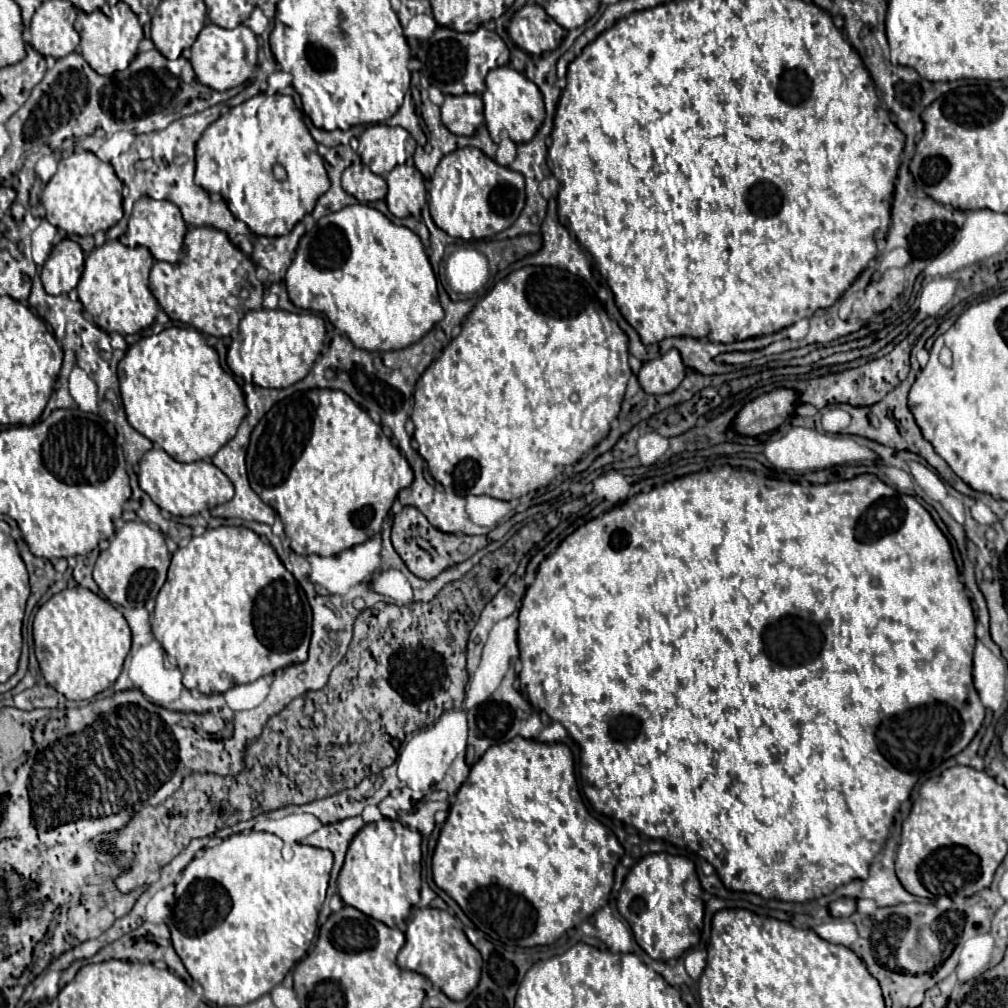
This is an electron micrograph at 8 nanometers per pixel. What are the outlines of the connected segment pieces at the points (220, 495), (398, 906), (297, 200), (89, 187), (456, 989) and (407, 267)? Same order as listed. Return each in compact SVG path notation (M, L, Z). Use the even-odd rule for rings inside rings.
M153 447L139 461L139 487L153 499L155 505L177 517L189 517L201 513L203 509L213 509L233 497L233 483L213 463L179 463L161 447Z
M391 819L367 823L349 843L345 863L337 877L337 889L347 905L387 927L399 927L407 919L411 907L419 903L421 835Z
M259 93L249 101L229 109L213 125L209 125L197 143L197 171L195 183L209 193L219 193L231 213L247 223L255 235L279 237L289 233L303 215L311 213L317 199L329 189L329 177L323 167L323 159L317 153L317 143L301 119L301 111L295 107L293 99L287 95L265 95ZM273 165L283 165L287 171L287 181L277 181L273 175Z
M79 151L59 161L57 173L43 189L41 203L45 207L47 221L57 229L67 231L67 235L95 235L97 231L107 231L121 221L121 189L123 183L109 163L101 161L91 151Z
M417 909L405 931L405 945L399 951L397 965L401 969L415 971L431 979L451 1001L463 1001L479 983L483 959L481 953L469 943L463 933L463 925L457 917L449 915L443 909Z
M364 203L347 205L315 223L315 233L303 235L297 255L285 273L285 285L293 305L302 310L323 313L334 328L347 335L357 349L395 351L417 343L435 323L443 319L437 295L437 279L427 259L423 243L409 227L395 225L381 211Z

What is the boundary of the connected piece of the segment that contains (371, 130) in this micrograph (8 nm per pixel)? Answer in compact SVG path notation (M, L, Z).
M385 123L379 125L369 125L361 137L359 137L359 157L361 161L377 175L387 175L389 169L393 169L395 165L403 165L410 157L413 156L417 143L411 135L403 129L403 127L389 127Z

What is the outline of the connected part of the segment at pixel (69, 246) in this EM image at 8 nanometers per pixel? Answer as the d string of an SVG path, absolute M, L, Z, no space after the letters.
M63 239L53 247L53 253L43 265L41 281L49 295L69 293L77 287L79 277L83 273L83 249L71 241Z

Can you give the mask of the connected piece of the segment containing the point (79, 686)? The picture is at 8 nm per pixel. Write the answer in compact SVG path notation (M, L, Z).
M85 587L65 589L39 607L33 619L35 657L45 681L71 701L91 699L121 673L131 649L131 629L121 613Z

